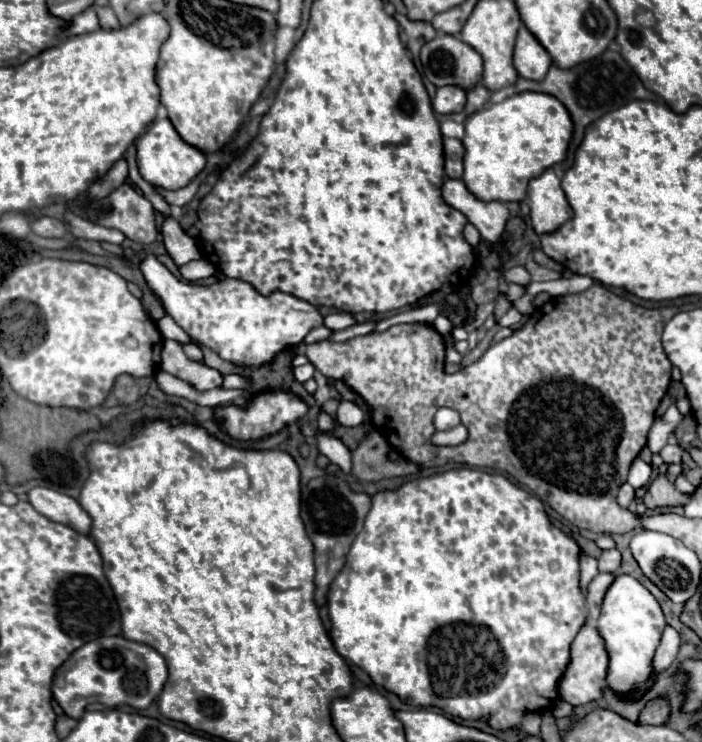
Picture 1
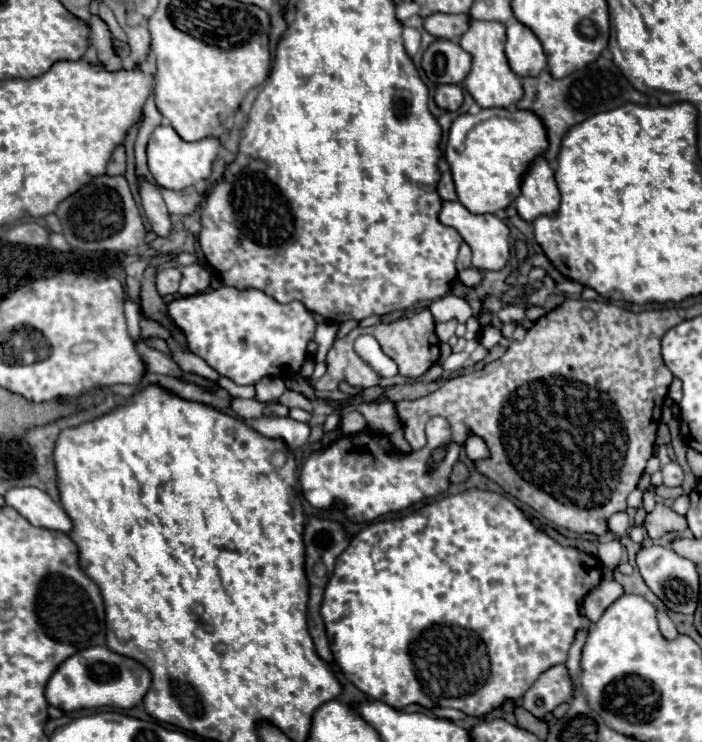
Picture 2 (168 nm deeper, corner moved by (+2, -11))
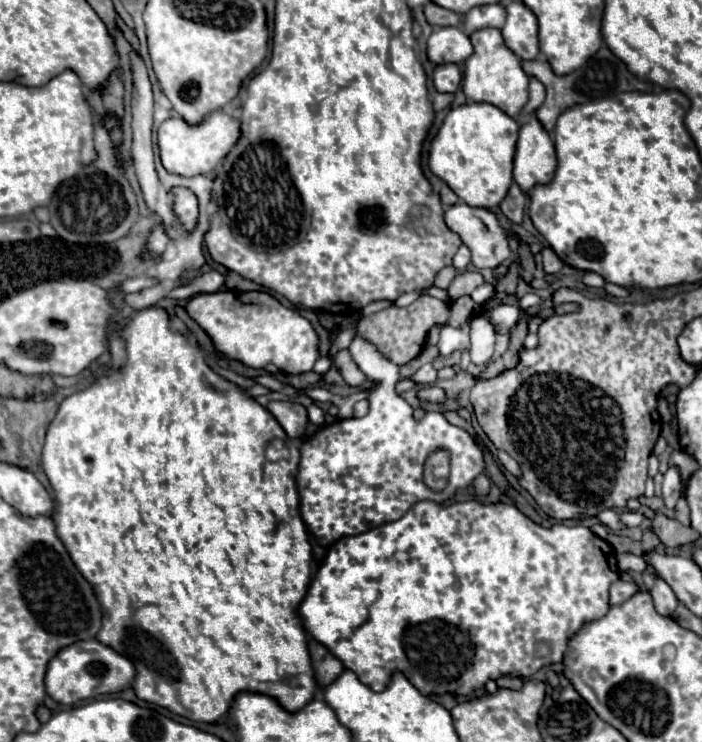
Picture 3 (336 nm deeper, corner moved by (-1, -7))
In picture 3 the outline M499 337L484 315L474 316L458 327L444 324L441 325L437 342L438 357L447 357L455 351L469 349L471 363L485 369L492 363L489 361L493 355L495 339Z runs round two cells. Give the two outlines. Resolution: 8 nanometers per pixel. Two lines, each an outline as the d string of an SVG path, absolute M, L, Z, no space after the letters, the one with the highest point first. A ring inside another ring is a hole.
M484 315L472 317L470 323L470 361L473 365L485 369L491 365L491 355L493 355L493 347L495 347L495 339L499 339L500 335L495 334L495 330L488 322Z
M472 318L458 327L449 324L441 325L440 337L437 342L438 357L447 357L455 351L463 352L470 348L471 321Z

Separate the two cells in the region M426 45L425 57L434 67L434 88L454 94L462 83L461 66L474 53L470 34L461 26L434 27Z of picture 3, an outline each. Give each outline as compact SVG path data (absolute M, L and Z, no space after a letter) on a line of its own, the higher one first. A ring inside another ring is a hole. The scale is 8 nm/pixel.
M461 26L434 27L426 45L425 57L431 59L427 61L433 66L444 63L462 66L474 53L470 34Z
M444 63L434 67L432 84L441 93L454 94L462 83L461 65Z

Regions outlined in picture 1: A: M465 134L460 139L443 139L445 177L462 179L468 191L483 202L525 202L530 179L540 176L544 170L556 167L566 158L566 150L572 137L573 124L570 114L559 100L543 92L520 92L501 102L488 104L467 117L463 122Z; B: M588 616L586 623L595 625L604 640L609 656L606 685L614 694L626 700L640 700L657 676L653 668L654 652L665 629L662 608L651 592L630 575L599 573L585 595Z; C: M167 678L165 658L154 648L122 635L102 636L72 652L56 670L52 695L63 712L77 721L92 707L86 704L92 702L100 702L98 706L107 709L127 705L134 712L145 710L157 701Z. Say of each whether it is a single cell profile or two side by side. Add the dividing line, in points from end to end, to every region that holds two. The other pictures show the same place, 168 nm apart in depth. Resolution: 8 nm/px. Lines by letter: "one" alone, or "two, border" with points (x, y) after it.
A: two, border (461, 140), (463, 146), (461, 178)
B: two, border (615, 575), (603, 595), (600, 612), (595, 624)
C: one

